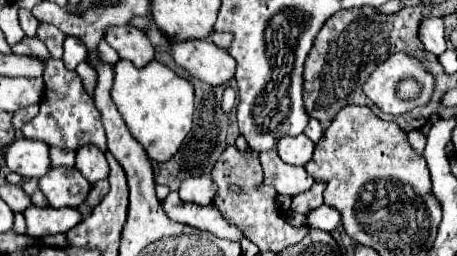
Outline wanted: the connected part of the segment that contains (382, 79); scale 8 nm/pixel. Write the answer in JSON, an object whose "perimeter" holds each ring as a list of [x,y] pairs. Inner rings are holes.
{"perimeter":[[[397,52],[389,56],[363,84],[363,92],[367,94],[367,98],[371,98],[371,102],[381,112],[393,116],[405,114],[417,106],[427,104],[433,96],[433,88],[435,88],[433,74],[427,72],[415,56],[409,56],[405,52]],[[409,76],[419,80],[419,84],[423,86],[423,94],[417,100],[401,102],[399,98],[395,98],[395,88],[401,78],[409,78]]]}

